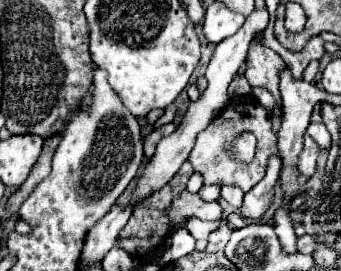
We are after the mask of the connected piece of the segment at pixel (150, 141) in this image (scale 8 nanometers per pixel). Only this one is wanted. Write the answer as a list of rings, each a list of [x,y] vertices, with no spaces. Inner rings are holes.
[[[171,123],[171,125],[163,125],[163,127],[159,127],[159,129],[153,129],[153,131],[145,137],[145,157],[147,157],[147,159],[153,157],[155,145],[161,141],[161,137],[165,137],[167,133],[171,133],[173,129],[175,129],[173,123]]]

